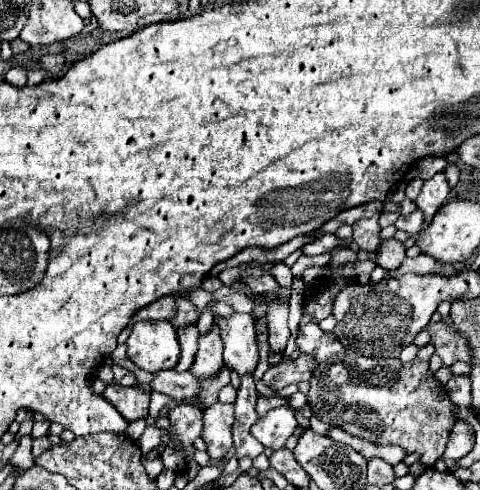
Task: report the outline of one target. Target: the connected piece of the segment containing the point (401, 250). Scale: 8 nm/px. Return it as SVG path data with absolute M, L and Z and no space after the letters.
M386 239L378 251L378 265L386 271L396 271L406 257L406 247L396 239Z

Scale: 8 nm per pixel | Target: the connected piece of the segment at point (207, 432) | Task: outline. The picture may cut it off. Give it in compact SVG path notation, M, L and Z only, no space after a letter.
M214 403L204 409L204 431L202 439L206 443L206 451L212 459L222 459L232 447L232 423L234 423L234 405Z

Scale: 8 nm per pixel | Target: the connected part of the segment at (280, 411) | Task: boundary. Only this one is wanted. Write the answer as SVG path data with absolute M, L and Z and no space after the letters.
M284 405L284 407L276 407L272 411L268 411L264 417L260 417L250 433L264 445L264 447L270 447L270 449L280 449L284 447L286 439L294 433L296 429L296 417L294 417L294 411Z

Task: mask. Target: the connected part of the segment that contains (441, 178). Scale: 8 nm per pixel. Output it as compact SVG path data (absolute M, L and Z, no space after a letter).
M436 173L434 177L424 181L422 191L416 199L416 207L422 209L424 213L424 227L428 227L434 213L448 201L448 195L450 195L450 185L444 173Z

